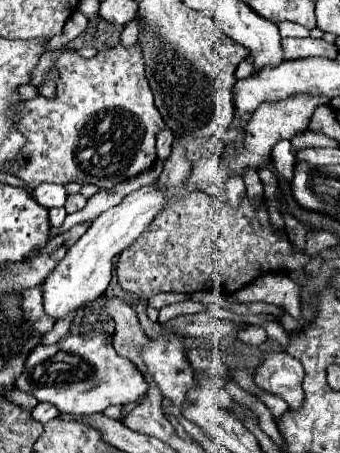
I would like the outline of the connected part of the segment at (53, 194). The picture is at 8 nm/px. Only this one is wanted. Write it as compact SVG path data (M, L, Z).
M40 184L36 190L34 190L34 200L38 204L42 204L44 208L54 208L54 206L64 206L64 200L66 200L66 192L64 192L64 186L60 184Z

